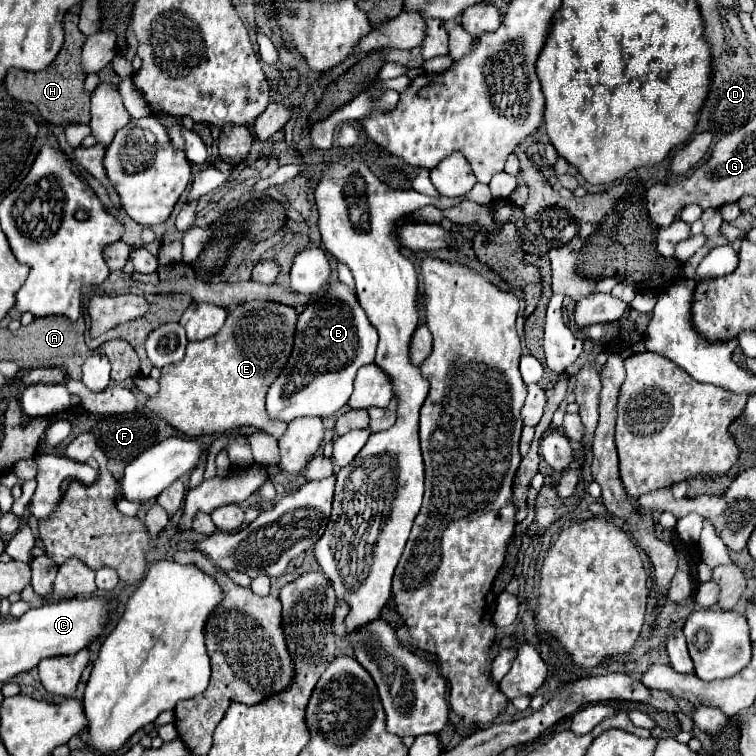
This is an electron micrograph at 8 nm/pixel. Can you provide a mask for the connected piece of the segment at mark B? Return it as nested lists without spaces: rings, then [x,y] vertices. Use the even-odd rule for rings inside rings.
[[[331,280],[329,288],[297,316],[291,360],[267,392],[269,416],[283,422],[301,416],[333,416],[347,404],[357,370],[375,360],[375,350],[377,332],[371,328],[355,292],[341,280]]]

